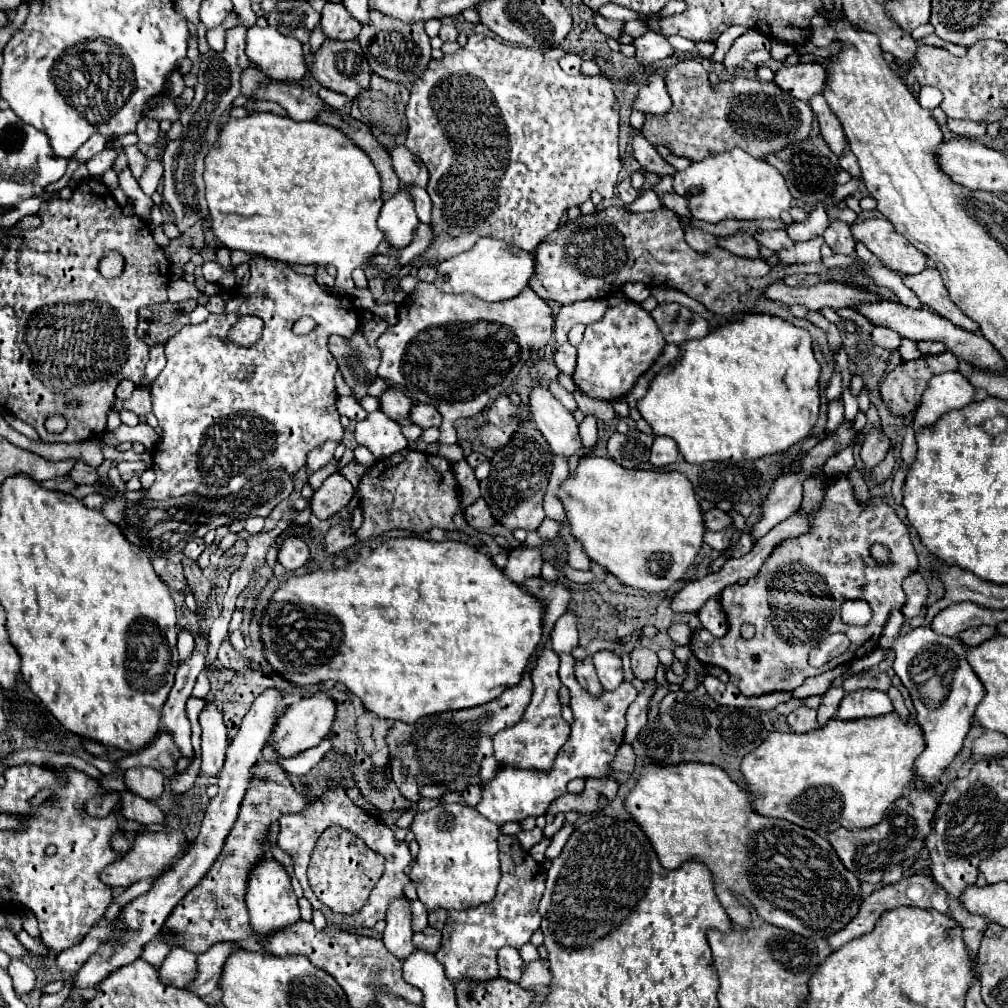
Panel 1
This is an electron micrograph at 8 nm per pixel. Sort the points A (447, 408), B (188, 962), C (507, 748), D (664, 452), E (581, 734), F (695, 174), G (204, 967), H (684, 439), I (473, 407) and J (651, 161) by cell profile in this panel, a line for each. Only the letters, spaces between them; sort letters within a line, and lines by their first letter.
A I
B
C
D
E
F
G
H
J

